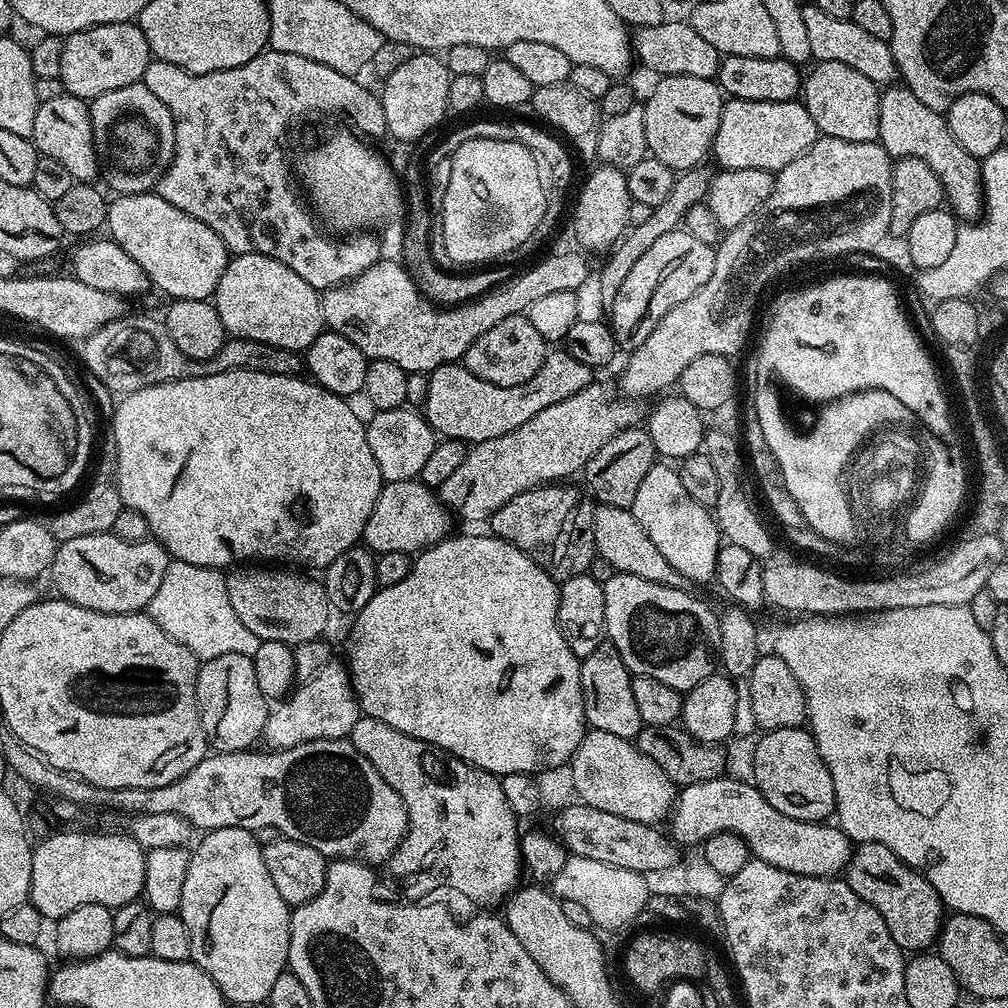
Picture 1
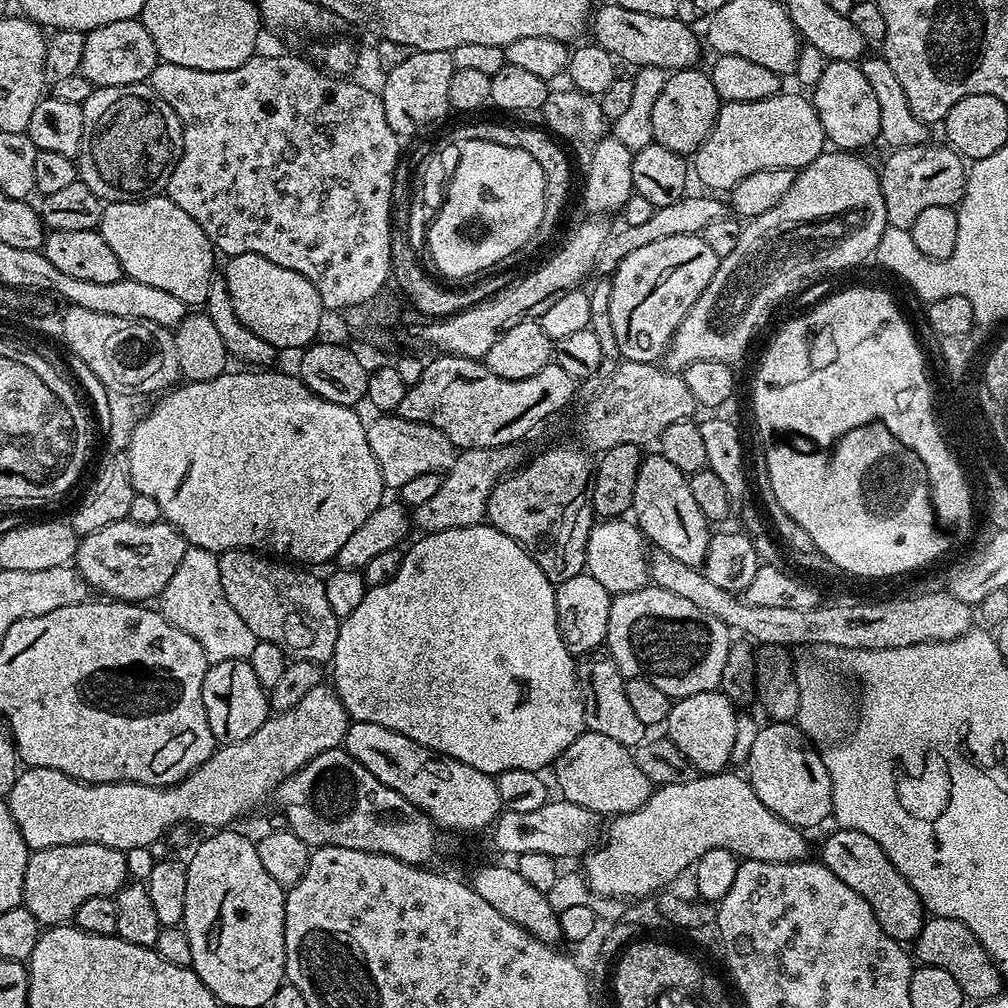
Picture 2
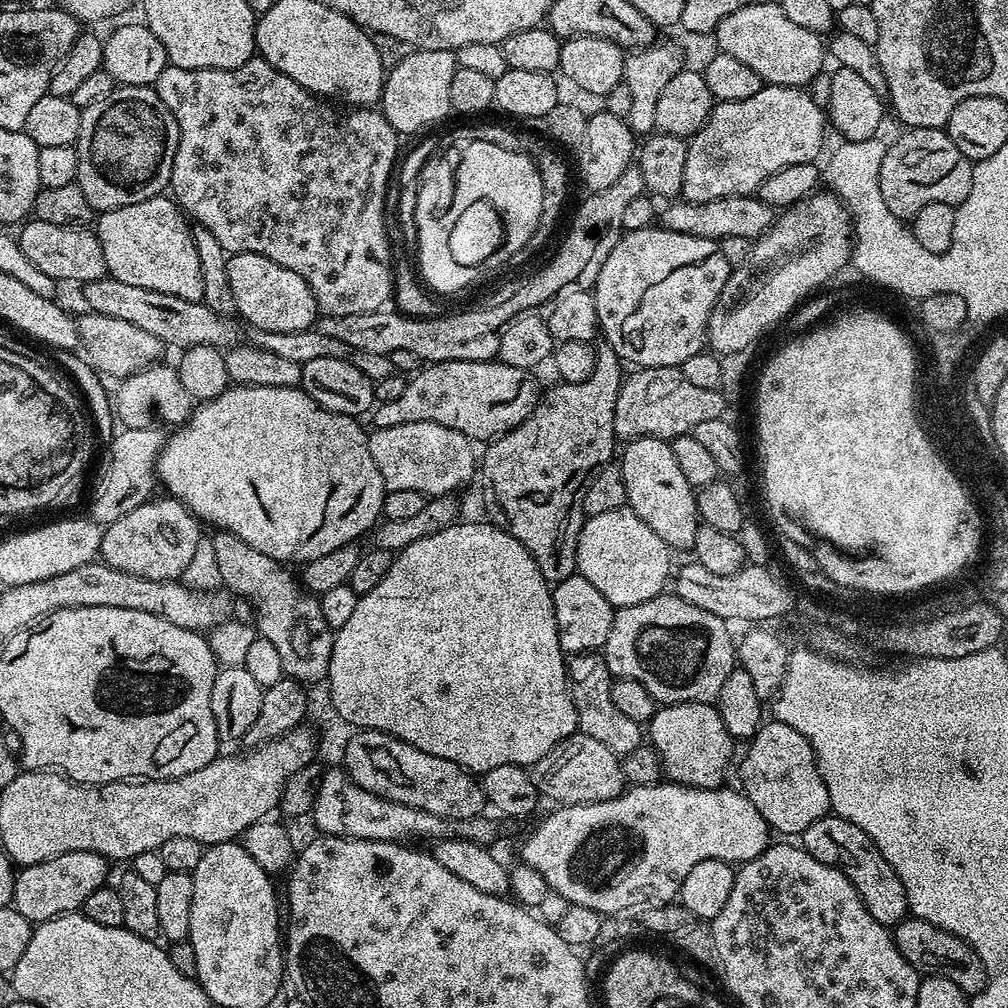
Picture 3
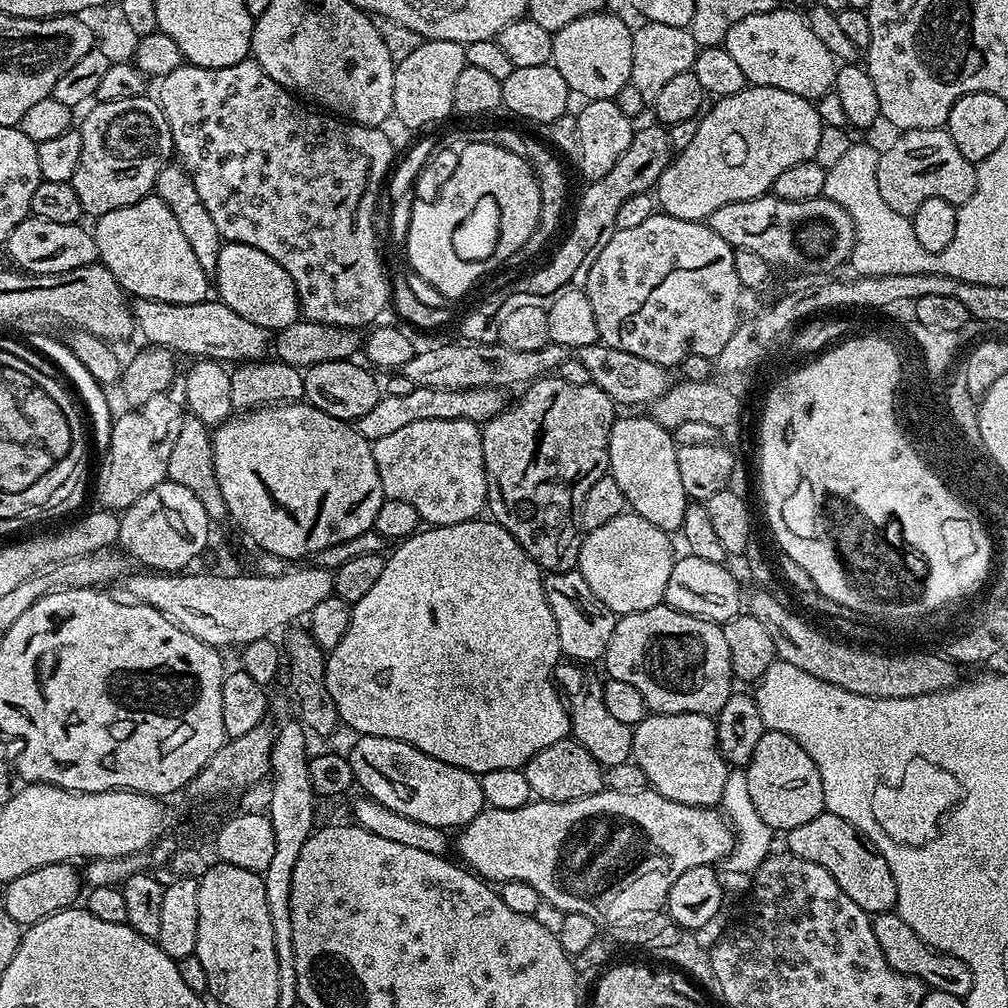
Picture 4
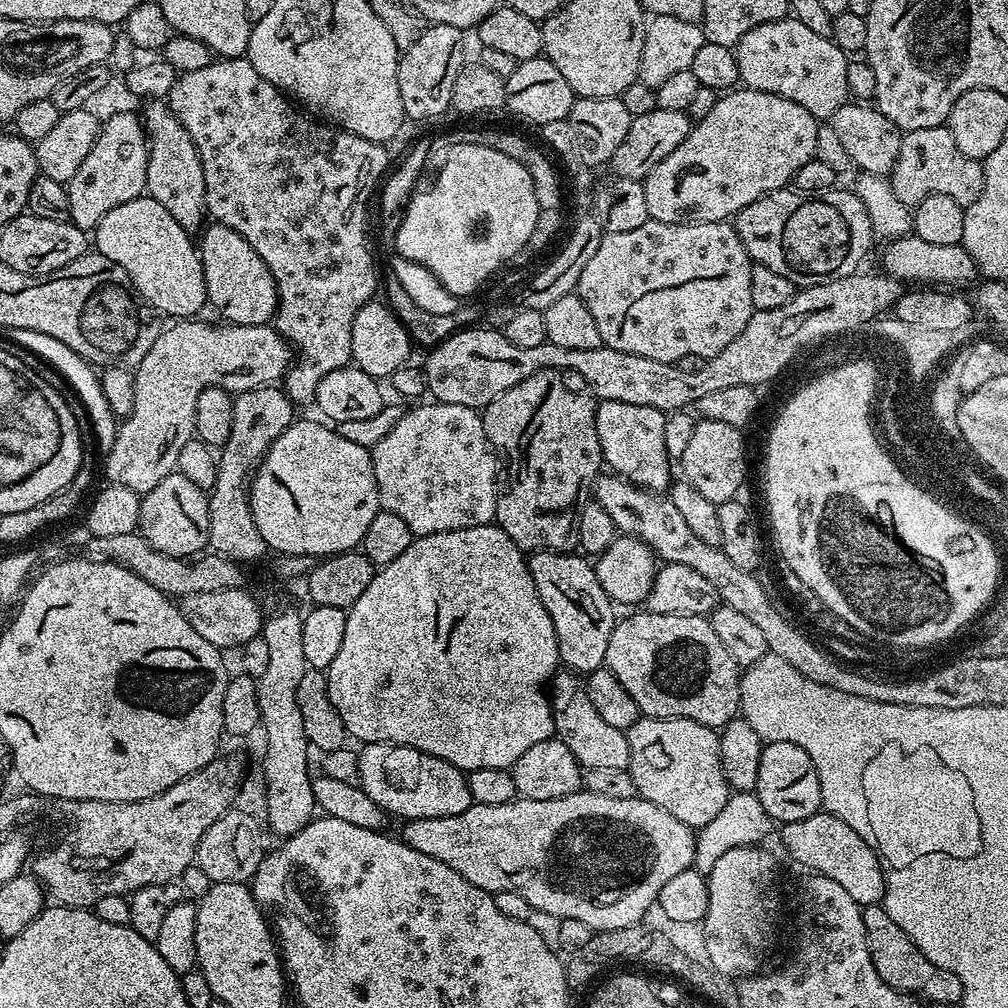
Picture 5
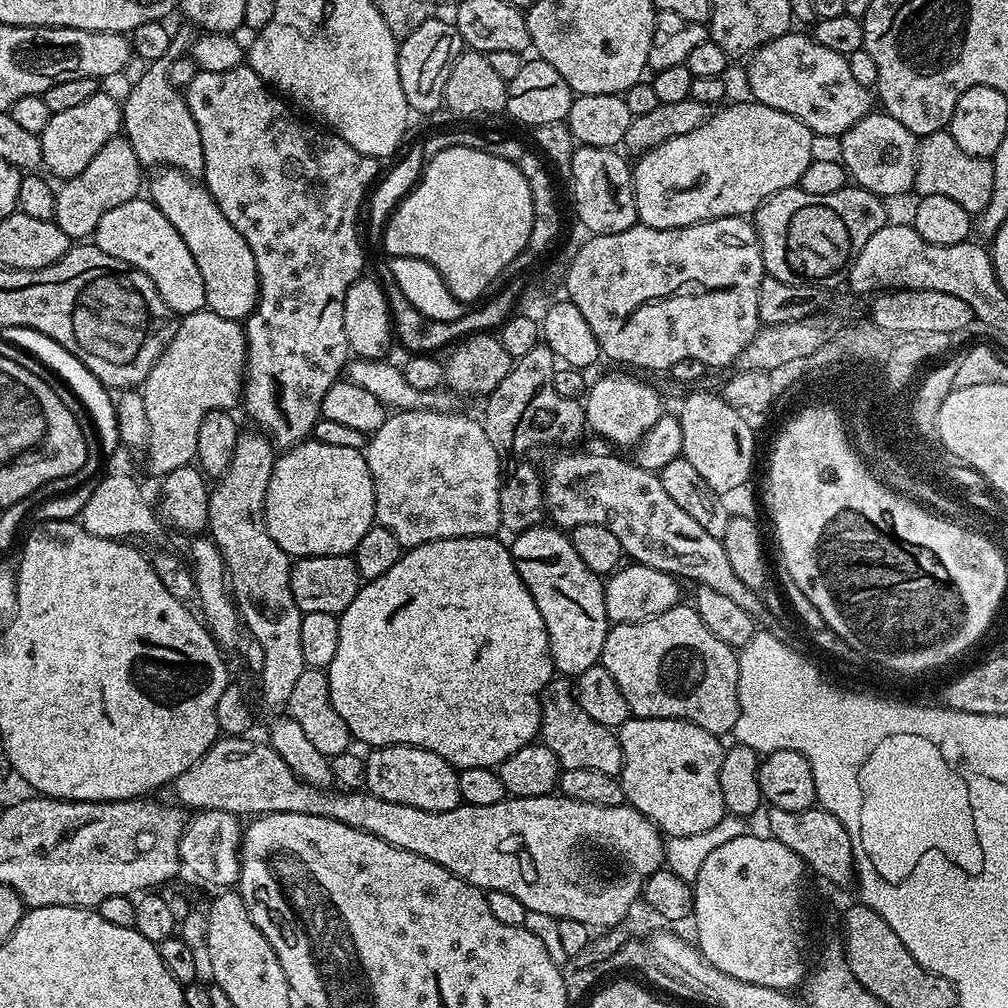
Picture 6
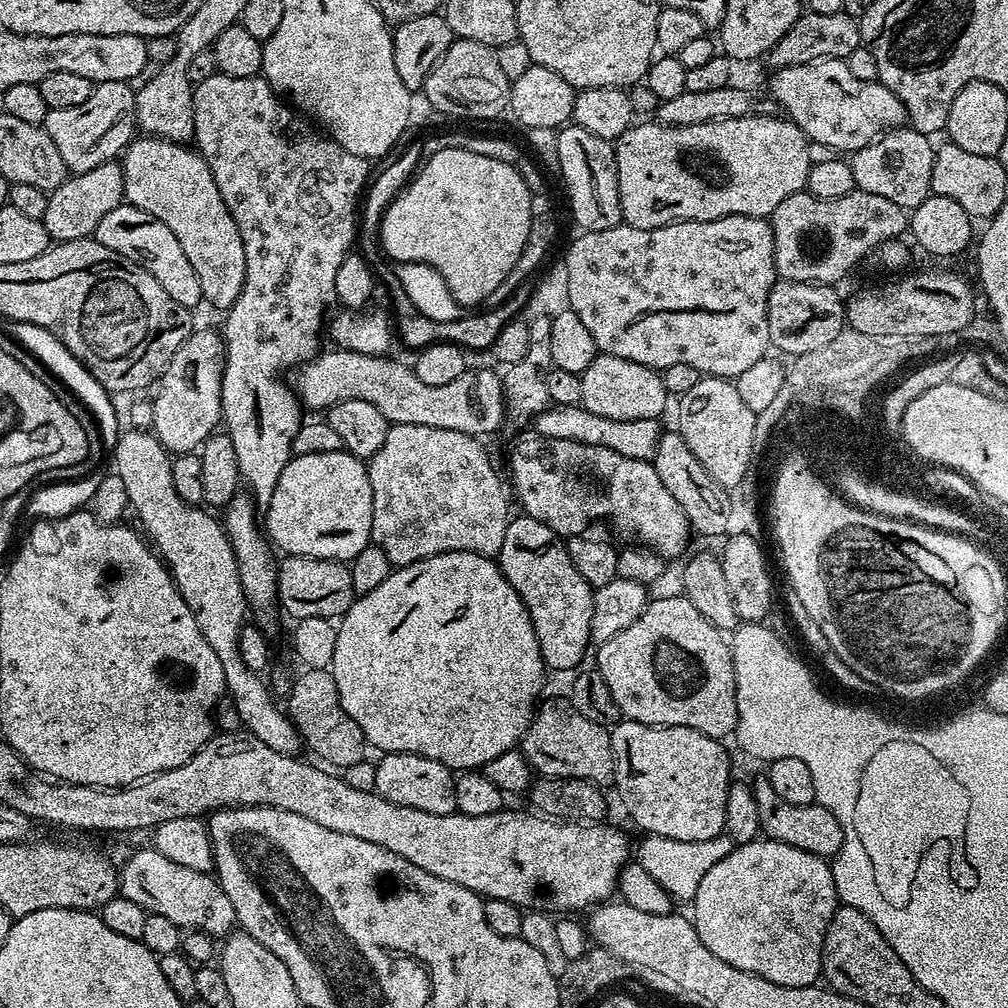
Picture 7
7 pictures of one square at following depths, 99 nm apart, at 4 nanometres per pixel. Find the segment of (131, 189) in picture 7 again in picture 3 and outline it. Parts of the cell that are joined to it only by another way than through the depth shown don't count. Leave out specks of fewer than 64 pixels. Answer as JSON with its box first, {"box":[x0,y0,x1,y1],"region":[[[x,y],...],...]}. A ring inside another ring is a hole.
{"box":[228,252,318,334],"region":[[[234,252],[228,258],[228,277],[239,319],[245,325],[253,324],[256,332],[290,334],[315,325],[318,319],[316,299],[310,286],[306,286],[294,270],[286,270],[286,266],[278,266],[278,262],[270,262],[270,258],[262,254]]]}

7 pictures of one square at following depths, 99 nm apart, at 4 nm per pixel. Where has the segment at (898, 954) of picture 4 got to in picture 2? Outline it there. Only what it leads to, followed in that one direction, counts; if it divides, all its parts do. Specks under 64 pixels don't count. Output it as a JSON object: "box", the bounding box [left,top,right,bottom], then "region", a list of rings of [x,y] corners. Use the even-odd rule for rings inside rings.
{"box":[914,916,1005,1001],"region":[[[932,916],[925,919],[922,930],[914,941],[914,947],[916,947],[915,959],[921,965],[929,964],[938,966],[938,970],[946,970],[946,974],[951,974],[954,982],[958,982],[958,986],[969,1001],[993,1000],[1005,987],[1005,977],[1000,975],[1000,969],[996,967],[990,954],[982,946],[982,942],[978,942],[978,938],[970,930],[970,926],[966,926],[954,918]]]}

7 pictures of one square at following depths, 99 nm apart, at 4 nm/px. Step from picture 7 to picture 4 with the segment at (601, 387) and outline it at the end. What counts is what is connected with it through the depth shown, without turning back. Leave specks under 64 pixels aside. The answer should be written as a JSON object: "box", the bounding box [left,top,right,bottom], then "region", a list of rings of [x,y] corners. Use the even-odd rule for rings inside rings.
{"box":[608,414,690,534],"region":[[[648,414],[621,415],[610,430],[608,472],[614,482],[622,486],[625,505],[669,534],[683,529],[684,515],[690,503],[686,490],[682,490],[682,477],[678,475],[677,447],[673,433],[654,422]]]}

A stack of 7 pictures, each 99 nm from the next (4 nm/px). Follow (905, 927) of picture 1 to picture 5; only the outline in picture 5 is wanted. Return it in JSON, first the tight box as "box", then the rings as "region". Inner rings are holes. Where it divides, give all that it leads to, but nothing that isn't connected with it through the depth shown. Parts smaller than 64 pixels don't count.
{"box":[779,810,884,906],"region":[[[821,810],[810,818],[802,818],[802,822],[783,825],[779,831],[789,858],[809,868],[809,873],[834,878],[834,882],[838,882],[838,886],[842,886],[842,890],[861,906],[883,901],[884,869],[880,857],[855,830],[850,830],[850,826],[842,822],[842,818]]]}

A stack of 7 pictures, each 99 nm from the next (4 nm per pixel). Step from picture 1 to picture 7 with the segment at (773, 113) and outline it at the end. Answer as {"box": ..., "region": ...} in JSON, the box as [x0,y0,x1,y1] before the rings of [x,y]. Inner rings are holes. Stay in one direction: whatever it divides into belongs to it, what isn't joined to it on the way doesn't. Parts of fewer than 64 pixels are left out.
{"box":[614,115,810,228],"region":[[[779,115],[711,120],[698,126],[636,122],[622,133],[614,147],[623,223],[635,228],[657,228],[683,220],[717,220],[727,216],[768,218],[786,198],[805,191],[808,183],[810,141],[798,125]]]}

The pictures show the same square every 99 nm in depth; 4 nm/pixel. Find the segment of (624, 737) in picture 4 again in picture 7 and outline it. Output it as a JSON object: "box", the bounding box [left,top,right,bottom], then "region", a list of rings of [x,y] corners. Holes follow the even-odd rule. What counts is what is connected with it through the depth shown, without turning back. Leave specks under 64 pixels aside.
{"box":[519,699,614,786],"region":[[[571,699],[539,701],[526,734],[520,740],[519,751],[528,759],[533,773],[544,778],[589,780],[597,786],[611,785],[614,780],[614,750],[612,734],[605,725],[590,722],[586,714],[576,709]]]}

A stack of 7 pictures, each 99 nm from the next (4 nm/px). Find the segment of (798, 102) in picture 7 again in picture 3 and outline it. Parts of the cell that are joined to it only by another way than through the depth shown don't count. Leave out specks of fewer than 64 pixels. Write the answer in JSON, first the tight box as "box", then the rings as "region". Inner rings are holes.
{"box":[714,2,826,88],"region":[[[758,2],[754,6],[742,6],[742,10],[734,10],[734,14],[726,14],[726,18],[718,22],[714,39],[719,51],[750,66],[765,85],[804,88],[826,68],[826,44],[821,33],[797,26],[778,2]]]}

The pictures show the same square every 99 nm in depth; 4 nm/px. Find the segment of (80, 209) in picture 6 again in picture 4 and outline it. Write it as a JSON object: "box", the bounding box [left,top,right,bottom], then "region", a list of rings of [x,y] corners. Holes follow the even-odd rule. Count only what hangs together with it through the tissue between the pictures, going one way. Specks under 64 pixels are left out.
{"box":[70,94,173,217],"region":[[[145,94],[138,98],[118,98],[118,102],[93,103],[87,109],[89,112],[85,114],[84,121],[78,124],[82,138],[82,158],[78,158],[78,166],[70,183],[78,194],[78,202],[82,202],[82,210],[89,217],[110,214],[110,210],[130,206],[143,196],[149,195],[156,187],[158,174],[162,174],[162,170],[173,159],[170,126],[162,114],[159,103],[153,97],[151,100],[150,96]]]}

